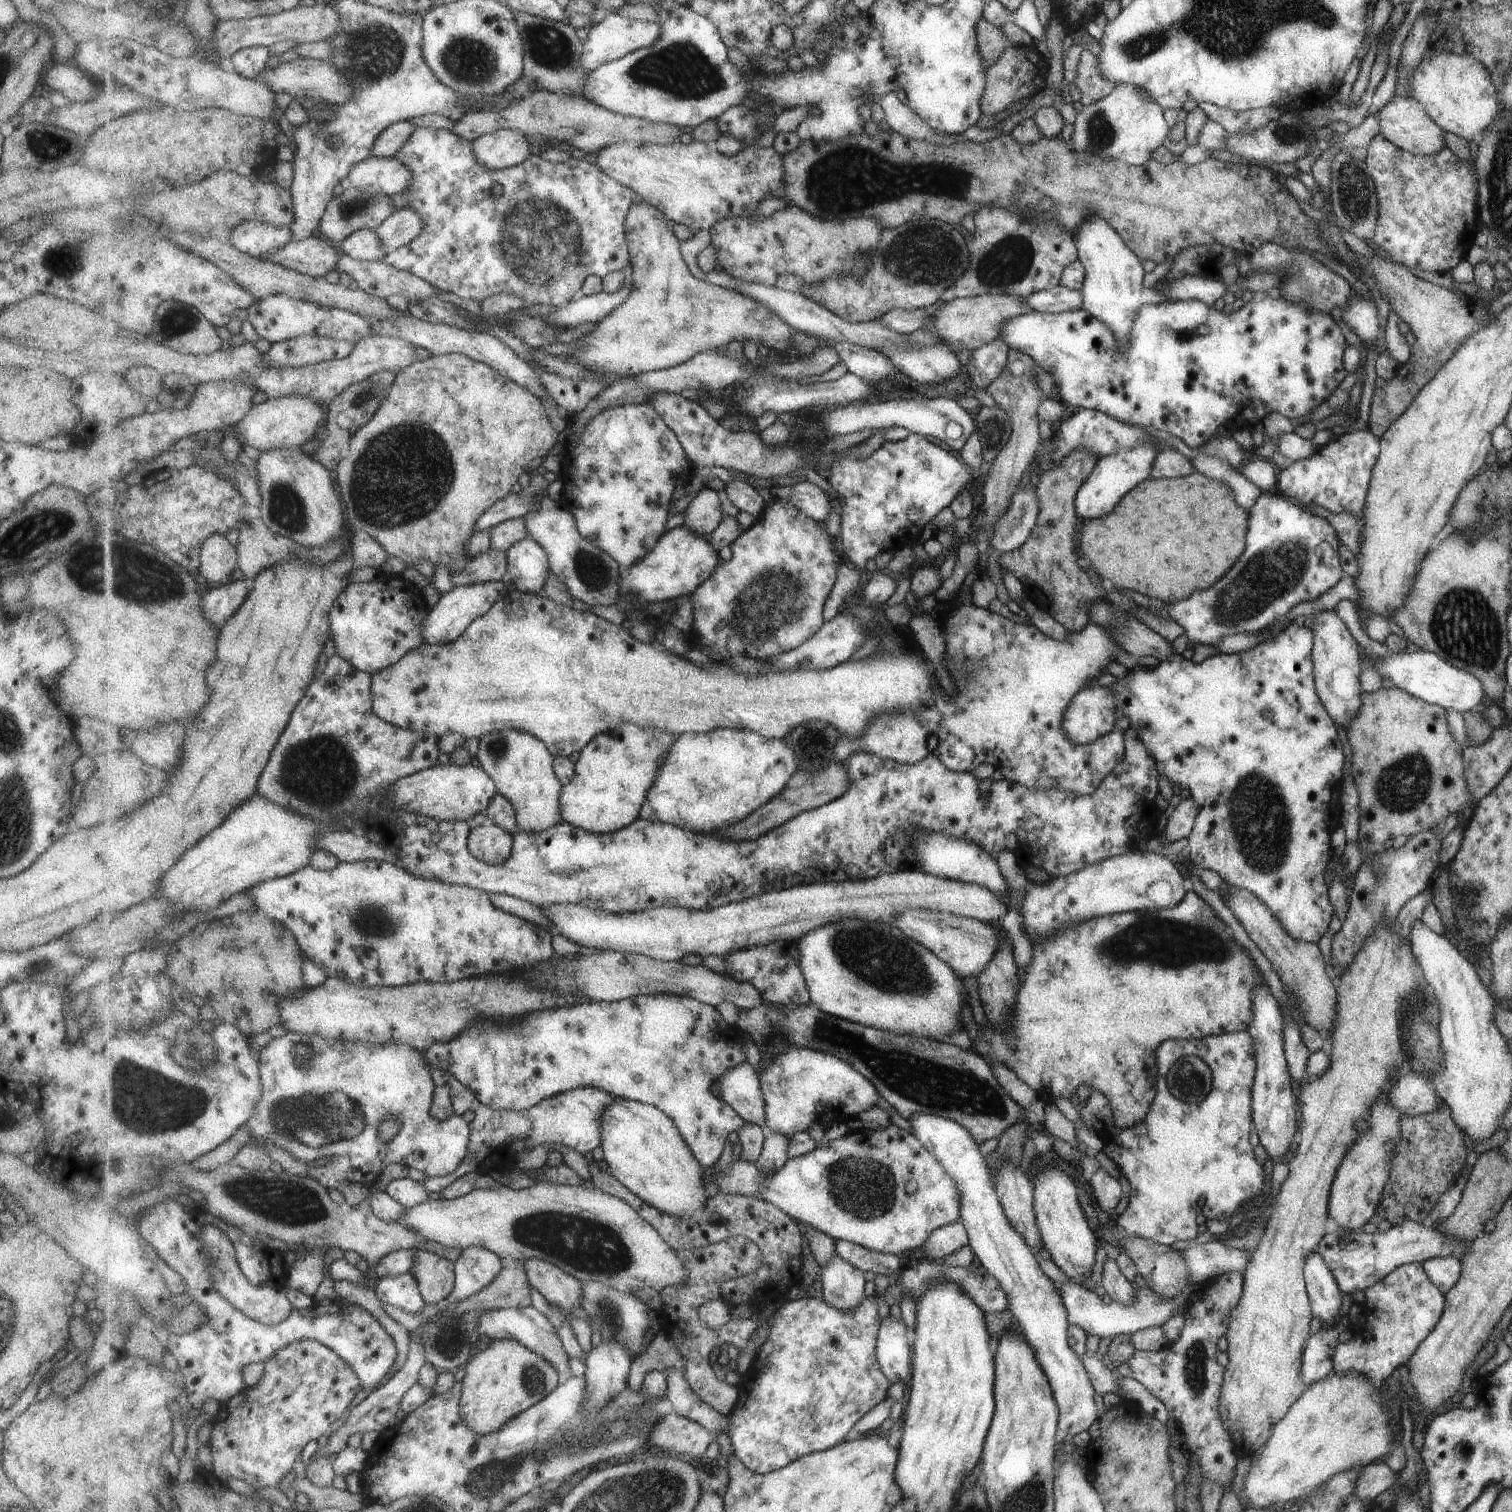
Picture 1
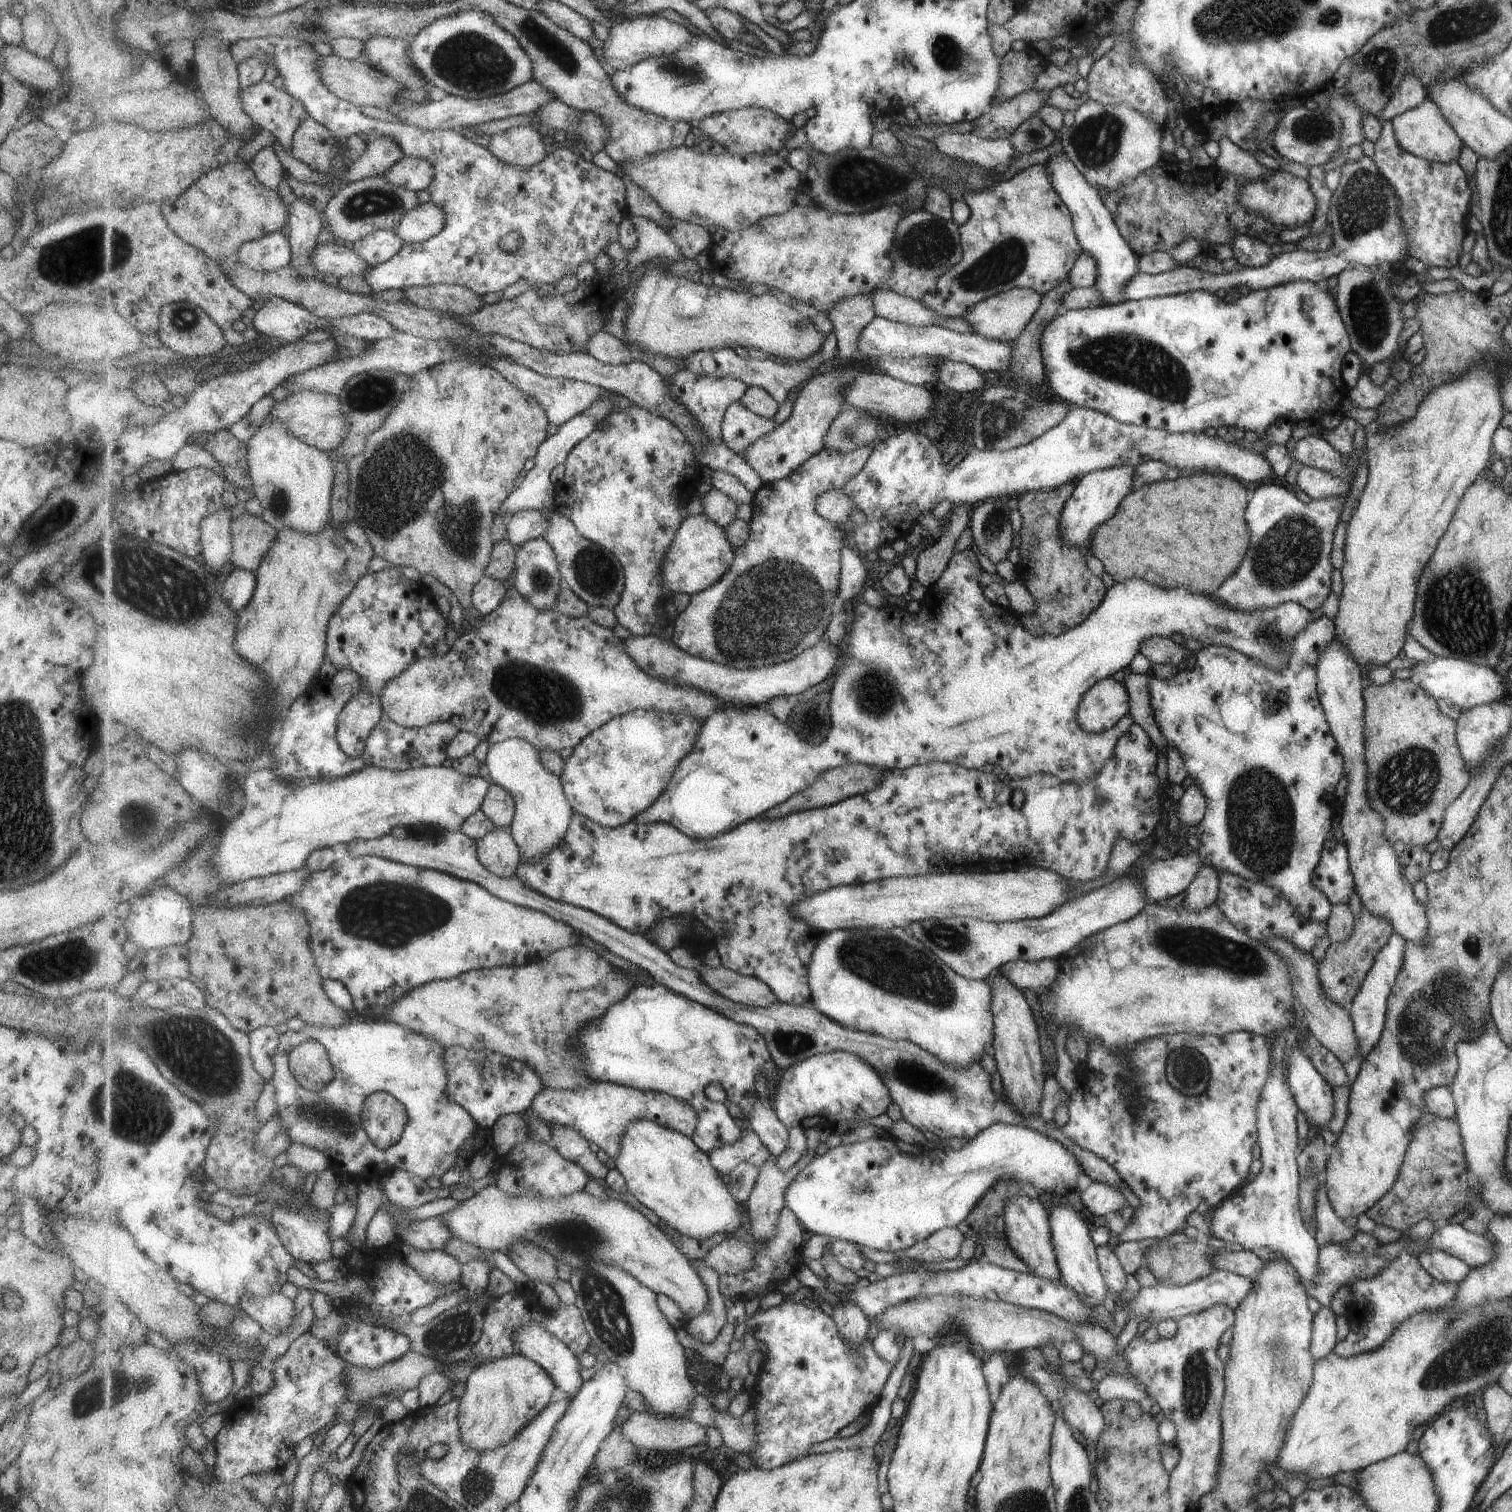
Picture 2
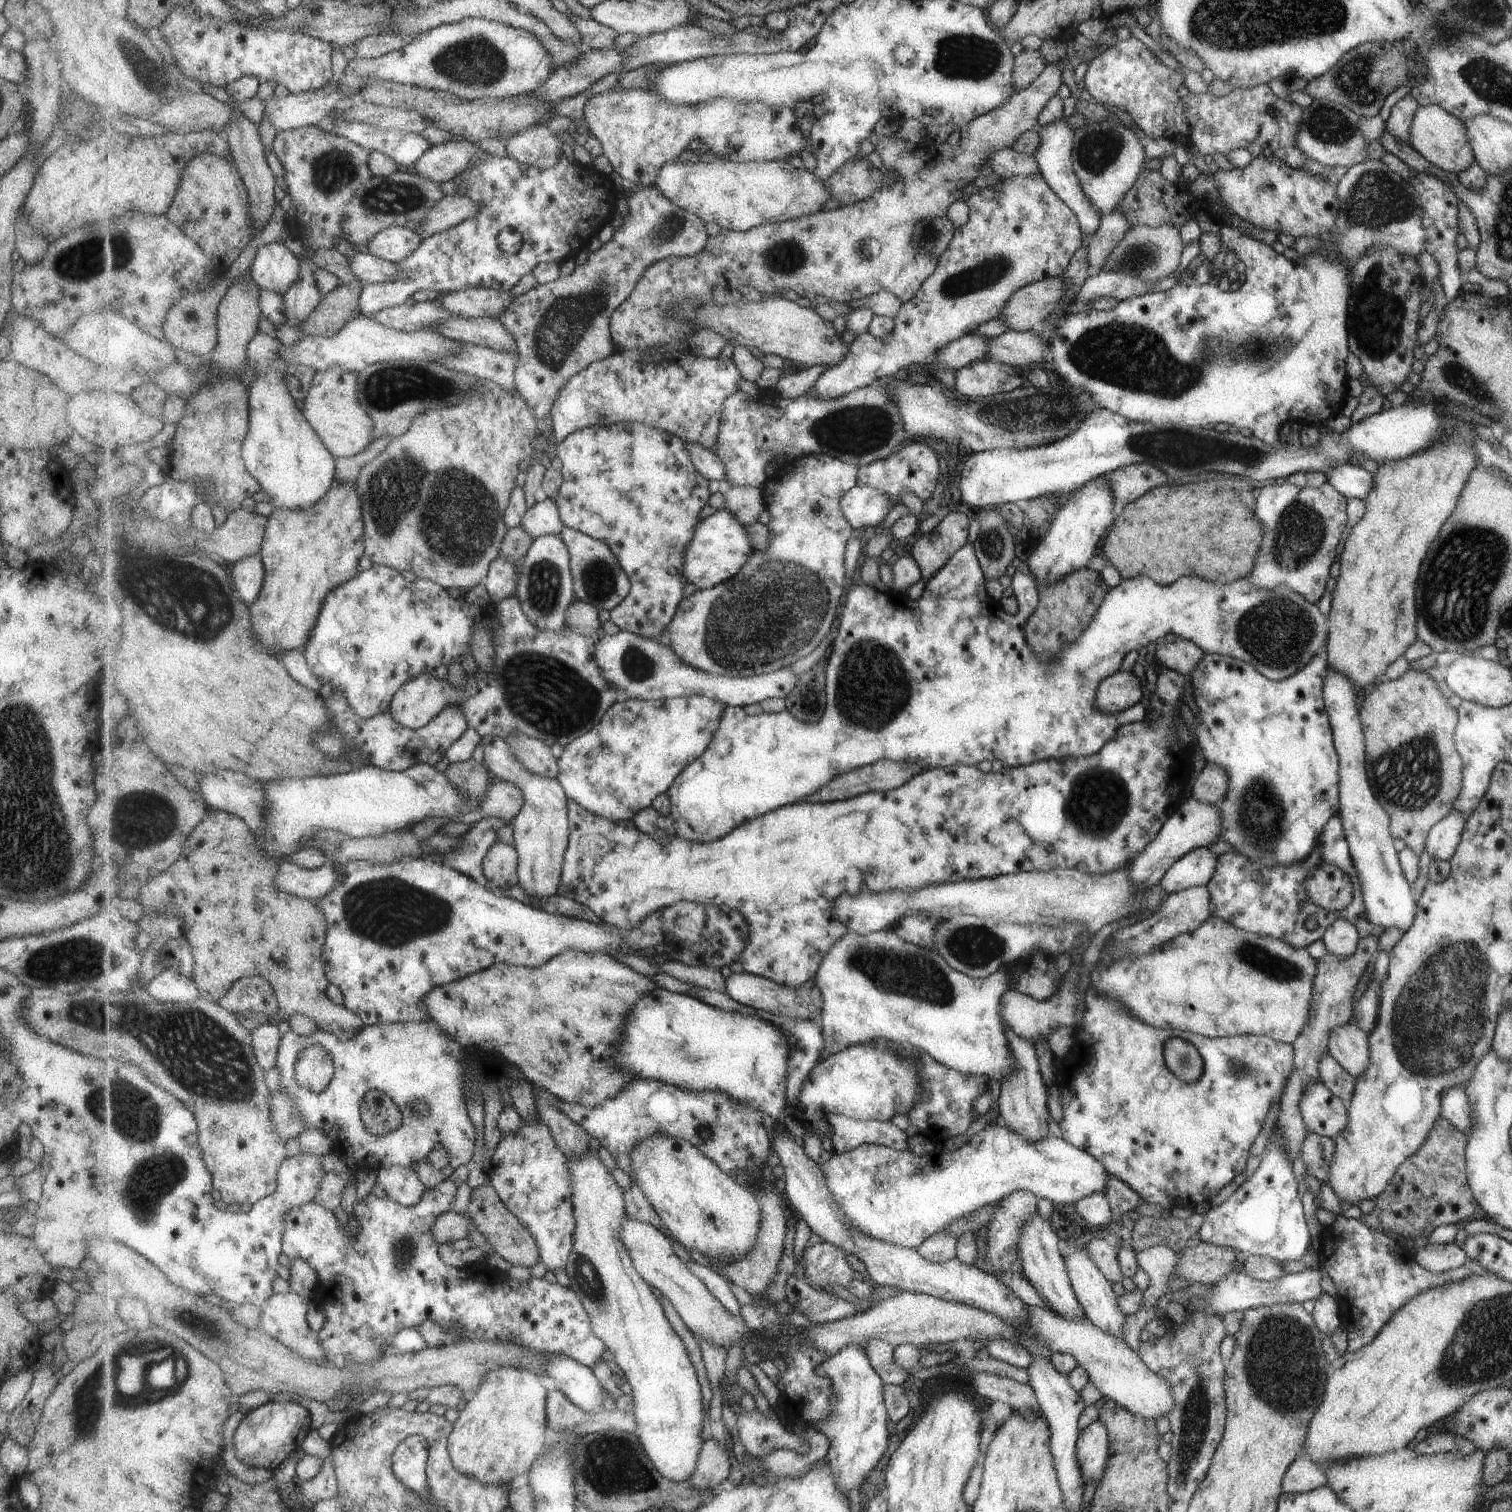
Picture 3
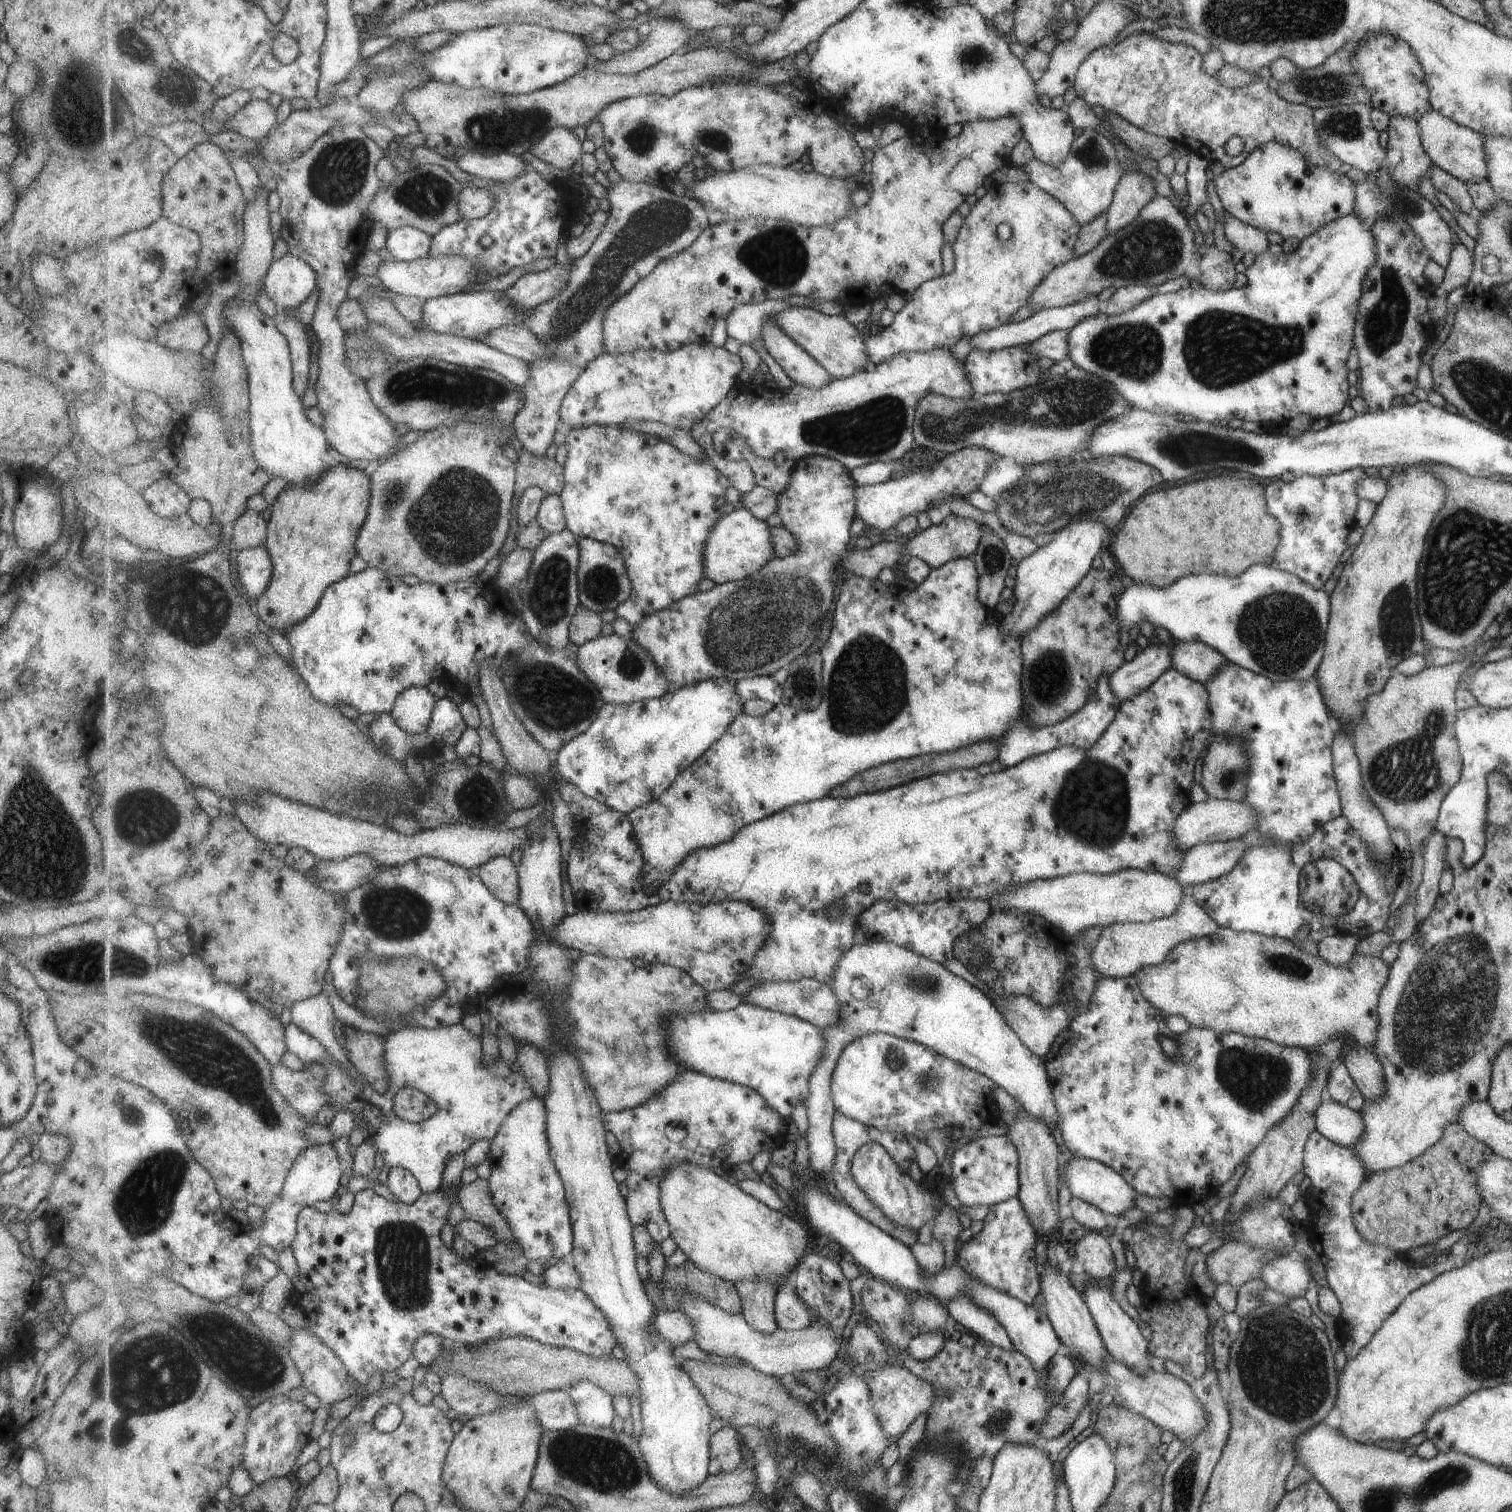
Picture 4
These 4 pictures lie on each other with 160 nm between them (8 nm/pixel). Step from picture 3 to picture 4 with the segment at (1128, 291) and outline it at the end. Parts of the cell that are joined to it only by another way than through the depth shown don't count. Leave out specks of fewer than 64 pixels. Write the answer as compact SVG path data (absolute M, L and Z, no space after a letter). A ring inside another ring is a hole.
M1086 296L1082 301L1073 303L1072 305L1065 305L1062 307L1049 307L1046 309L1039 309L1037 312L1028 316L1022 321L1016 323L1009 322L1004 325L992 328L988 331L978 332L977 335L973 335L970 340L970 347L976 348L982 351L992 351L1005 347L1012 347L1017 345L1027 345L1032 343L1036 338L1039 338L1045 333L1054 330L1070 329L1075 326L1081 319L1085 319L1091 315L1101 311L1101 303L1097 301L1095 296Z

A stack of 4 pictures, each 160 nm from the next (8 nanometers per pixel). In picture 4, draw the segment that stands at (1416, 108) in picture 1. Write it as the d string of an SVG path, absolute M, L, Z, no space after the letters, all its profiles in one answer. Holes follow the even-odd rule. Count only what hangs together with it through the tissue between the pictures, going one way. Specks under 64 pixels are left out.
M1433 109L1417 121L1422 147L1433 165L1453 175L1457 180L1478 183L1488 175L1486 167L1485 138L1474 129L1458 125Z

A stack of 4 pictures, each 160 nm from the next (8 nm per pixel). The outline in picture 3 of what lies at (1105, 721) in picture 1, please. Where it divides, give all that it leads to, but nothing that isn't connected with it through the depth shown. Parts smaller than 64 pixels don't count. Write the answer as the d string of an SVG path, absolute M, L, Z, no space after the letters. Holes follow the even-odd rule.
M1117 670L1106 674L1097 690L1094 702L1103 713L1114 713L1133 706L1141 698L1139 679L1132 671Z

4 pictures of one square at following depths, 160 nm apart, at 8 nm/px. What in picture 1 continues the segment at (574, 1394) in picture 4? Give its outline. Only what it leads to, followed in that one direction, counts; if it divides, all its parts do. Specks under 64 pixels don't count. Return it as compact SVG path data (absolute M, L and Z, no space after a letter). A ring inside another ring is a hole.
M533 1305L530 1307L519 1307L516 1309L495 1309L485 1311L480 1318L478 1324L479 1337L487 1335L492 1339L511 1339L524 1344L533 1352L539 1353L544 1356L560 1374L560 1384L565 1384L571 1377L571 1368L569 1368L570 1354L564 1347L562 1338L558 1333L557 1328L549 1320L549 1317L535 1308Z

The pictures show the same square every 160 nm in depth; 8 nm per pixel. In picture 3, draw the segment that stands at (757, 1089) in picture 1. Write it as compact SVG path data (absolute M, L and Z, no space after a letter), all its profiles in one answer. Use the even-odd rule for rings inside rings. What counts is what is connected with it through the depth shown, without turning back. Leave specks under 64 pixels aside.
M777 1131L772 1146L786 1172L786 1180L782 1187L790 1208L807 1222L812 1232L825 1241L841 1247L846 1253L857 1256L865 1264L867 1277L874 1284L891 1285L902 1291L915 1291L946 1301L965 1303L974 1306L975 1309L993 1313L1011 1325L1023 1325L1026 1322L1024 1317L1028 1306L990 1273L960 1262L957 1257L950 1258L944 1263L930 1263L917 1252L916 1248L879 1240L855 1228L851 1219L848 1219L840 1204L834 1199L823 1166L807 1154L804 1146L797 1143L791 1136L788 1138L787 1133Z

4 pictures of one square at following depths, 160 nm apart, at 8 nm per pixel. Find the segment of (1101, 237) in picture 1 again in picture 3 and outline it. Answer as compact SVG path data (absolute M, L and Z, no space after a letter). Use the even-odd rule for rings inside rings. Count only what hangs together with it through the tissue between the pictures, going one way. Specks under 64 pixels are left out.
M1064 117L1053 121L1052 123L1039 126L1039 142L1035 152L1032 154L1035 170L1038 170L1044 180L1053 191L1066 203L1078 217L1078 223L1083 236L1089 236L1097 232L1101 224L1102 214L1094 207L1089 196L1083 192L1078 177L1075 176L1071 151L1073 148L1074 130L1067 127Z

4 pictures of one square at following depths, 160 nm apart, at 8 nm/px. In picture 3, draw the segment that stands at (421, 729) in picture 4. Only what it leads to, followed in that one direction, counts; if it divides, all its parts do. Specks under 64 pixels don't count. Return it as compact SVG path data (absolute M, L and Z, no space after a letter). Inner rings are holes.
M517 595L495 602L493 608L496 667L492 672L485 674L479 668L476 676L465 674L467 681L463 690L451 686L447 679L437 680L429 672L408 680L397 691L390 704L389 712L396 721L404 727L420 729L429 724L445 707L459 705L465 713L468 725L475 728L481 736L498 736L505 739L513 731L521 731L531 738L544 740L550 746L559 743L564 747L573 742L573 739L578 739L595 728L603 715L623 699L618 689L606 682L602 668L596 661L596 642L605 636L603 629L599 629L594 635L585 635L569 626L560 633L543 631L531 622Z

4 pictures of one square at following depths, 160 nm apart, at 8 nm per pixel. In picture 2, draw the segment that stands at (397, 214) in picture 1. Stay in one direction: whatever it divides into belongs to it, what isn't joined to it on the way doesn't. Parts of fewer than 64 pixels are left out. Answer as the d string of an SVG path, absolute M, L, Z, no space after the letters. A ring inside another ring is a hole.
M432 200L409 212L395 229L407 243L420 243L439 234L447 222L446 209Z

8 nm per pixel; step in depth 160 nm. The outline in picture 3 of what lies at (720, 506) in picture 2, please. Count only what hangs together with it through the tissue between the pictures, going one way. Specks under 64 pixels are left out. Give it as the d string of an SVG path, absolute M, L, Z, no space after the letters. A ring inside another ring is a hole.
M723 487L725 509L729 509L744 525L757 523L766 508L764 490L761 487Z

